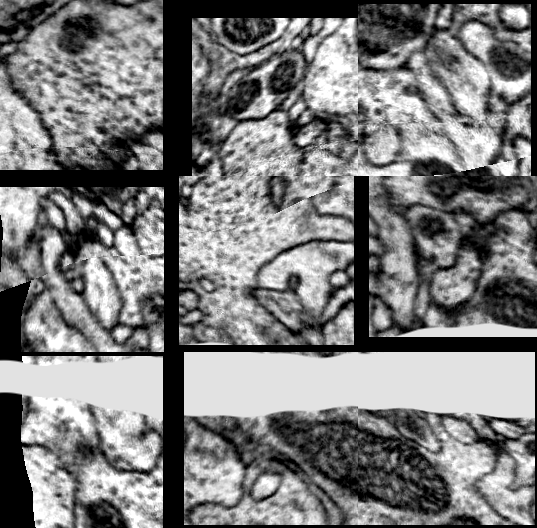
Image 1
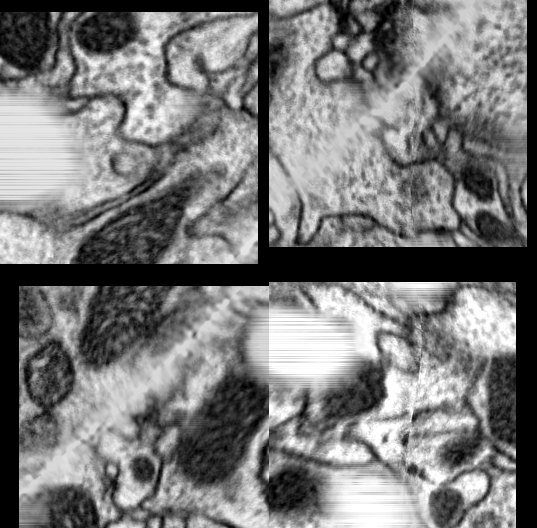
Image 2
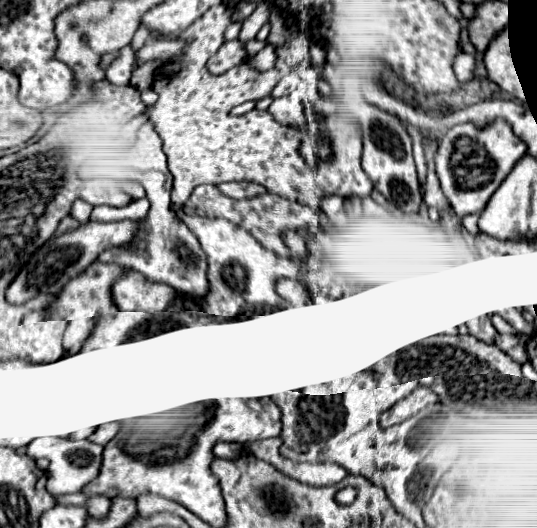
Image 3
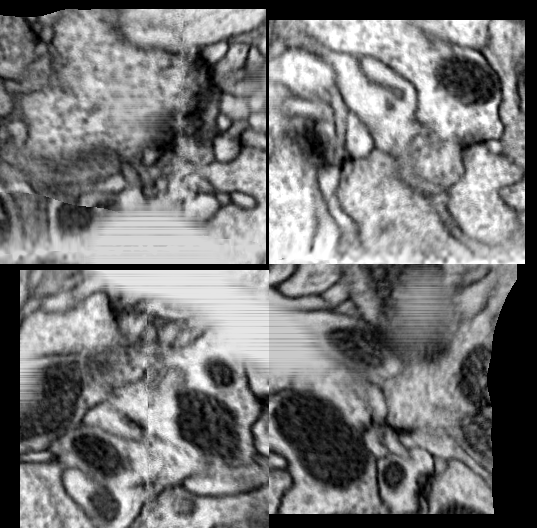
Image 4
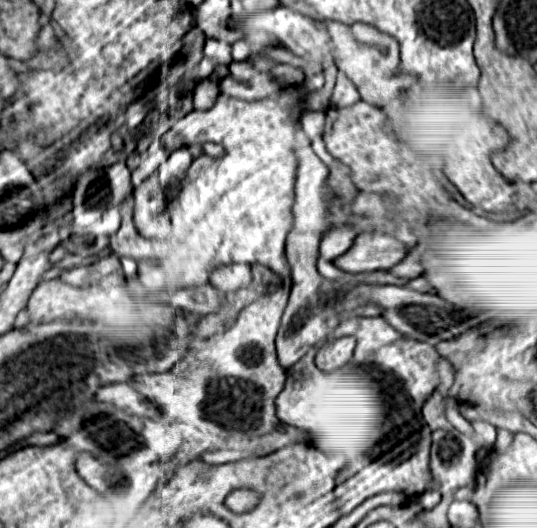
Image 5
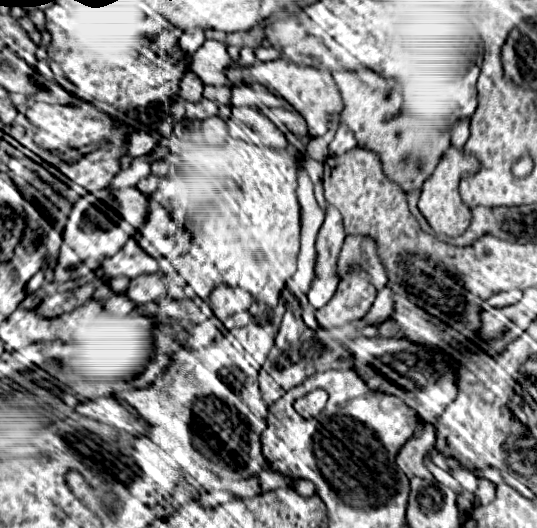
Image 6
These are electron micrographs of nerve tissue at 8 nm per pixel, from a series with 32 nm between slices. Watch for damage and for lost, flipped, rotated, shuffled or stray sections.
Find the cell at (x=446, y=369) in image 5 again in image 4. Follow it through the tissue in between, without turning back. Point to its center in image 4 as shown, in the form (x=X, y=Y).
(x=375, y=398)

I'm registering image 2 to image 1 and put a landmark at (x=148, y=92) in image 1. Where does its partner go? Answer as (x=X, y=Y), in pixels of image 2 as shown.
(x=475, y=112)

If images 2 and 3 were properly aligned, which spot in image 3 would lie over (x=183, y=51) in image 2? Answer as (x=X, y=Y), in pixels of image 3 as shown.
(x=70, y=27)

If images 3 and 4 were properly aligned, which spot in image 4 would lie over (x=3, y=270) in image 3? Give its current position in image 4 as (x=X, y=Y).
(x=405, y=347)

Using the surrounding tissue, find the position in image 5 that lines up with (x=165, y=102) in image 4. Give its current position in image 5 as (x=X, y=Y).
(x=152, y=53)

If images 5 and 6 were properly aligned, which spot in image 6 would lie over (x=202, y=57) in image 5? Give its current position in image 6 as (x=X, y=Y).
(x=202, y=101)

